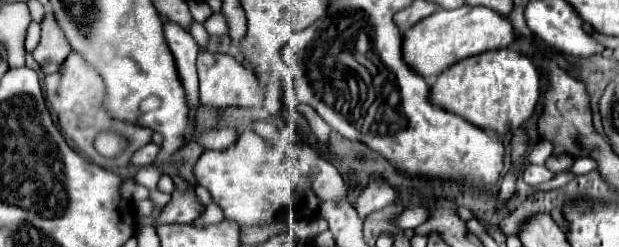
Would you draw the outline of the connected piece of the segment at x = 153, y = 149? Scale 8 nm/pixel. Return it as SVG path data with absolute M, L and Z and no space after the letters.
M148 143L148 145L144 145L142 149L138 149L138 151L134 153L134 157L132 157L132 165L140 165L140 167L144 167L144 165L152 165L154 159L158 157L158 153L160 153L160 145L156 145L156 143Z

